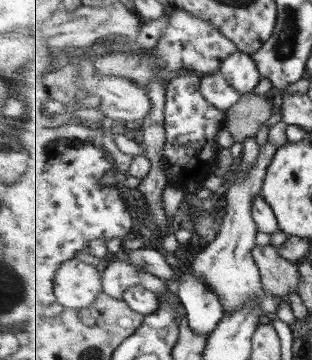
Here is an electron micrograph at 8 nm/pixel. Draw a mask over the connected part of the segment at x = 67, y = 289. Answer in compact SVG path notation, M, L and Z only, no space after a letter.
M73 258L57 273L55 292L59 309L86 309L103 291L102 266L89 266Z

